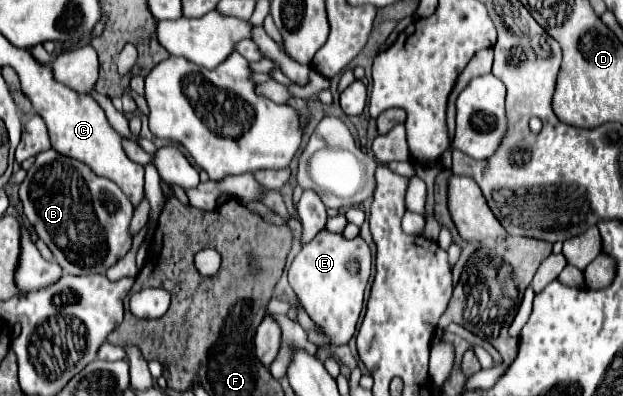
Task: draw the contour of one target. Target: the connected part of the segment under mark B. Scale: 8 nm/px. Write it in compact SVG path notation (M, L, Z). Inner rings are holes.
M53 149L37 153L33 167L27 169L25 181L19 185L19 199L23 203L25 217L35 227L39 239L47 243L55 261L61 269L69 275L89 275L89 273L105 273L111 265L115 265L129 249L131 249L131 235L129 235L129 221L133 217L133 205L123 197L123 191L103 177L95 177L87 165L67 159Z

